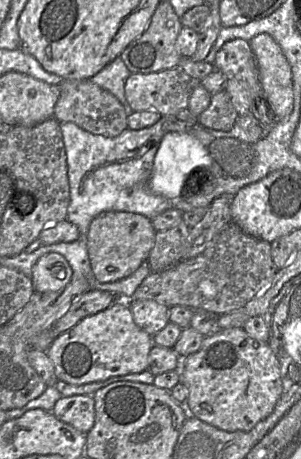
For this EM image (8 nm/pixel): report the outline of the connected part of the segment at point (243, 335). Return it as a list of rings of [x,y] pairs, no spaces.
[[[243,328],[215,331],[205,336],[200,349],[180,365],[180,382],[188,388],[185,408],[189,415],[226,431],[250,430],[268,417],[282,394],[280,363],[267,343],[251,337]]]

